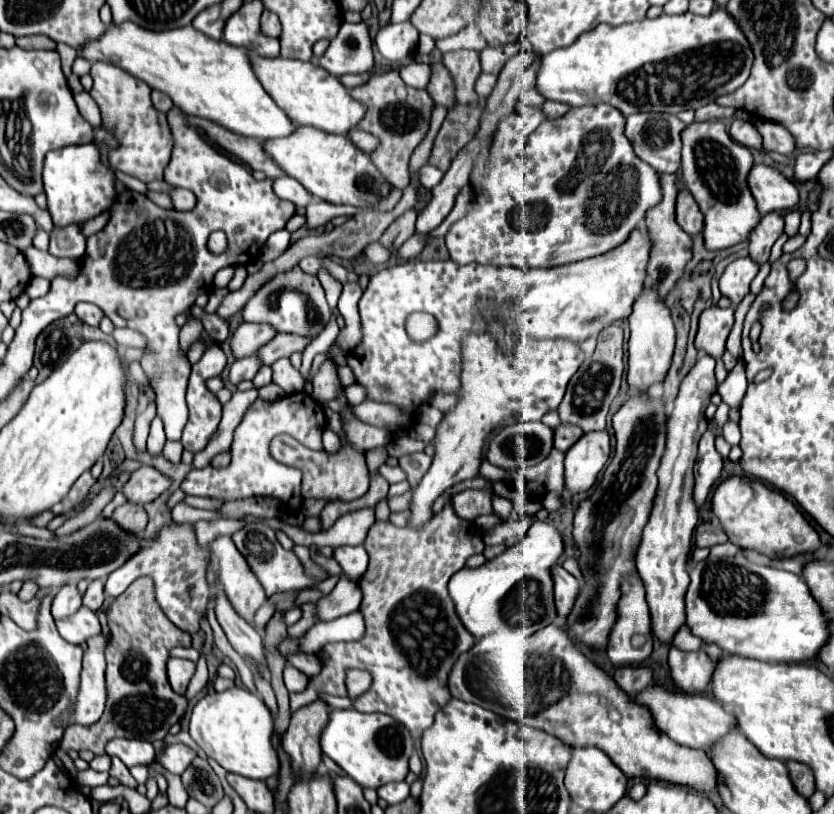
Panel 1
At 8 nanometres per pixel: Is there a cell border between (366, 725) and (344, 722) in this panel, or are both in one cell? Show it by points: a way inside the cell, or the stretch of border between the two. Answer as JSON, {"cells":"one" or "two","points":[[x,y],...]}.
{"cells":"one","points":[[356,726]]}

